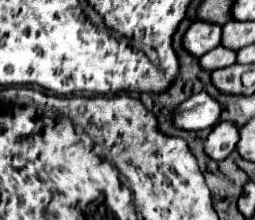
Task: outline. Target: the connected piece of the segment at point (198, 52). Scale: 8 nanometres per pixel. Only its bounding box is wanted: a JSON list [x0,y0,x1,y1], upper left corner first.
[183,21,221,57]

